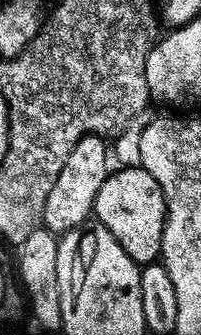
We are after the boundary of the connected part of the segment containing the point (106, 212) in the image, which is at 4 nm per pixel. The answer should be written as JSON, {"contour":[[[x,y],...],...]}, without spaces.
{"contour":[[[119,167],[118,172],[111,171],[106,177],[104,186],[96,194],[93,215],[97,223],[104,225],[124,246],[124,254],[135,260],[139,266],[153,264],[162,255],[162,235],[166,221],[166,203],[164,194],[148,174],[148,170],[139,167]]]}

